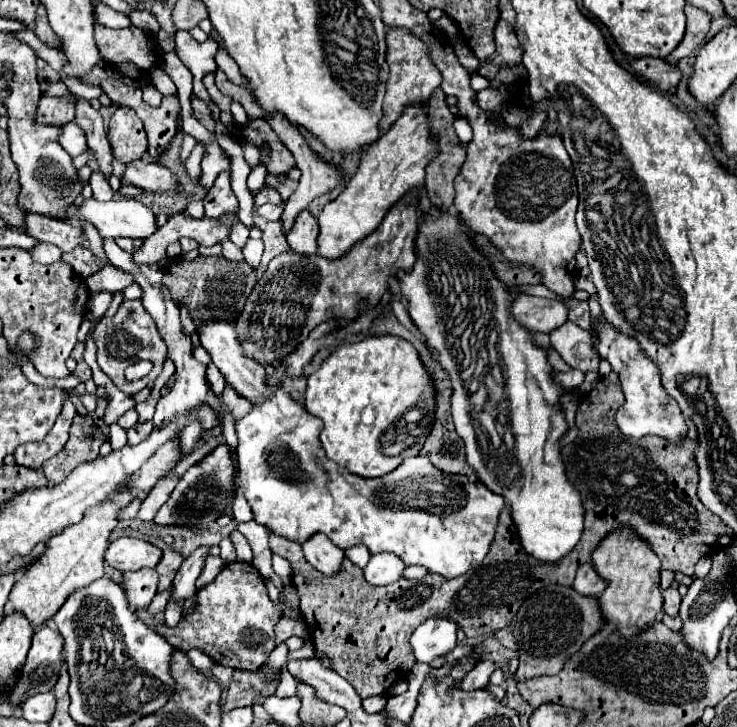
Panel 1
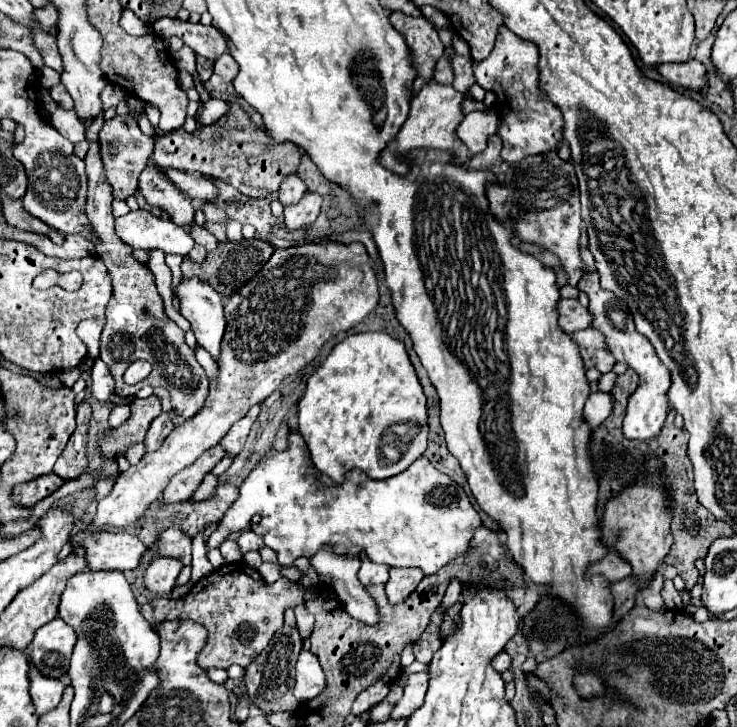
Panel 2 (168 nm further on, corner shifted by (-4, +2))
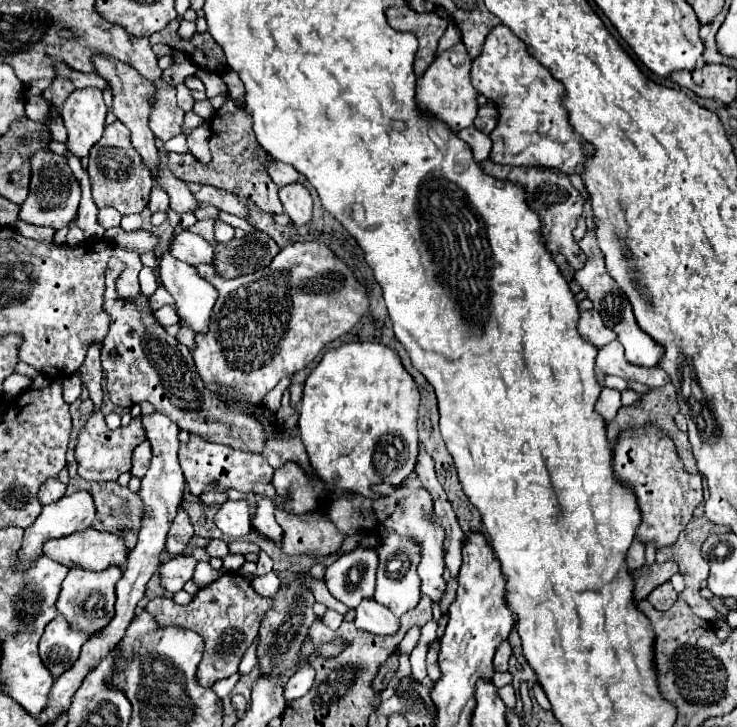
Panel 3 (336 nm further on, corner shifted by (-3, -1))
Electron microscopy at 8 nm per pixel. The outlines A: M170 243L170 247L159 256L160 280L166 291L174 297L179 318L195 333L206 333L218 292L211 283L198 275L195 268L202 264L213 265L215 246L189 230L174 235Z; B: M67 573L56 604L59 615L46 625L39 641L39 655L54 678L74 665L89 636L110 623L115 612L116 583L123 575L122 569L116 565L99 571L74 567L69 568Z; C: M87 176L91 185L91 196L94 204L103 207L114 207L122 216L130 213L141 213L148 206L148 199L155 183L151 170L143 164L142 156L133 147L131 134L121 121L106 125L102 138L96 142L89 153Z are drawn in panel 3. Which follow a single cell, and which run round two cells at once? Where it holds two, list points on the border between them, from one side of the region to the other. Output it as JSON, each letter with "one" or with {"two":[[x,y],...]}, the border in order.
{"A":{"two":[[170,247],[170,252],[175,257],[194,268]]},"B":{"two":[[59,614],[74,628],[82,630],[89,635]]},"C":"one"}

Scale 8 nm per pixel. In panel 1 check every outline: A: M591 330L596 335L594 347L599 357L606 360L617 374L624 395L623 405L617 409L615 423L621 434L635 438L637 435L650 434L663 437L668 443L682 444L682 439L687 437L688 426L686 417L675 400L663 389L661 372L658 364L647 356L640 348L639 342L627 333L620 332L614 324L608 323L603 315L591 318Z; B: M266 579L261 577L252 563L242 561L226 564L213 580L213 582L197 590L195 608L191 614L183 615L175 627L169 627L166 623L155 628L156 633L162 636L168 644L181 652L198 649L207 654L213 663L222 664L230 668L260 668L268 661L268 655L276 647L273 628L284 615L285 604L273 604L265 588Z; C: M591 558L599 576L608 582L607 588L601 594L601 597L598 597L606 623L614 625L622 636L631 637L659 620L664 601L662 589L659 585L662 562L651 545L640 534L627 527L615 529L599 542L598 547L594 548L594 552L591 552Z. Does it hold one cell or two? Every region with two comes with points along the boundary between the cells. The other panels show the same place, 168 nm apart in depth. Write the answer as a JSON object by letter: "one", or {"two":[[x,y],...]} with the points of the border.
{"A":"one","B":"one","C":"one"}

